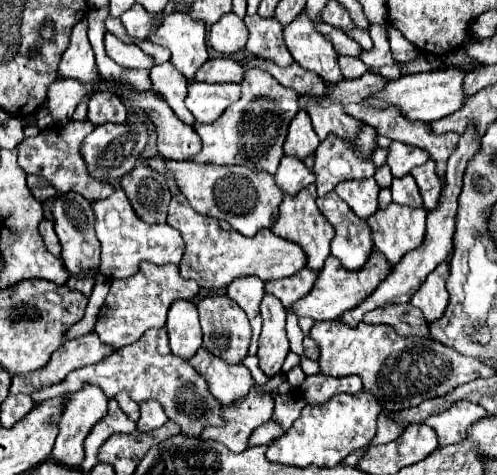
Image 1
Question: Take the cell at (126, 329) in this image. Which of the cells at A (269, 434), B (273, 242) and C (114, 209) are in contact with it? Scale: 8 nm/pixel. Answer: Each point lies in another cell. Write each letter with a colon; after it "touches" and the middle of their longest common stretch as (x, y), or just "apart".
A: apart
B: touches (187, 279)
C: touches (139, 266)

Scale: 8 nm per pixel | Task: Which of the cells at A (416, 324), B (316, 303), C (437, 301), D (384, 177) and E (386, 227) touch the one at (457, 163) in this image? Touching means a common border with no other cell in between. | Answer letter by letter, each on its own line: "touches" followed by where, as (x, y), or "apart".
A: touches (382, 305)
B: touches (368, 295)
C: touches (425, 278)
D: apart
E: touches (421, 242)

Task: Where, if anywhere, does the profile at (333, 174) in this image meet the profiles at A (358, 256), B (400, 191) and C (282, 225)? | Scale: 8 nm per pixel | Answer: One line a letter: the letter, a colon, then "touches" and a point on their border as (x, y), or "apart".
A: touches (326, 193)
B: apart
C: touches (316, 189)

